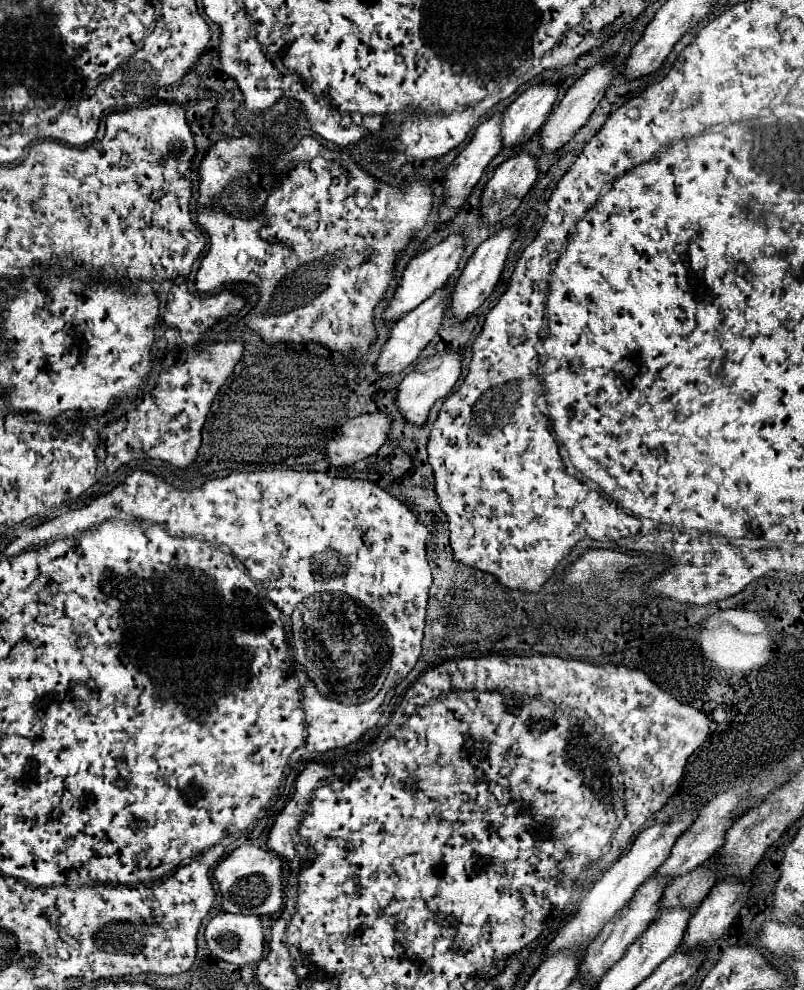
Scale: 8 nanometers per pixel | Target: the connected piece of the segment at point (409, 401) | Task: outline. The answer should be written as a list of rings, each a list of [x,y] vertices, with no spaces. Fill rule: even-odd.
[[[446,351],[446,353],[438,353],[436,357],[420,363],[420,373],[408,373],[398,385],[398,393],[394,399],[404,421],[410,425],[424,425],[432,405],[452,391],[454,383],[460,377],[460,367],[462,367],[462,355]]]

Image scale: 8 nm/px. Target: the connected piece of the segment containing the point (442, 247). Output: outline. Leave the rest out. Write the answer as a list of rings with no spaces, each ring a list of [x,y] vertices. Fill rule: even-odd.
[[[452,235],[452,237],[448,237],[446,241],[442,241],[440,245],[434,245],[432,249],[428,249],[428,251],[424,251],[422,255],[414,257],[414,259],[406,265],[406,269],[404,269],[404,273],[402,273],[402,279],[400,279],[396,291],[394,291],[394,297],[392,297],[390,305],[386,307],[386,311],[384,311],[384,315],[382,315],[382,319],[384,319],[386,323],[396,323],[402,315],[406,315],[408,311],[412,311],[412,309],[418,307],[420,303],[424,303],[424,301],[426,301],[436,289],[440,289],[440,287],[448,281],[448,277],[458,269],[458,261],[460,261],[460,257],[462,257],[462,249],[464,249],[464,237]]]

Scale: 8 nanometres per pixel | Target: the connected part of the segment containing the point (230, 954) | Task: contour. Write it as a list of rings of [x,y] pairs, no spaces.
[[[218,913],[206,925],[204,939],[212,955],[226,963],[258,963],[264,957],[262,919],[258,915]]]

